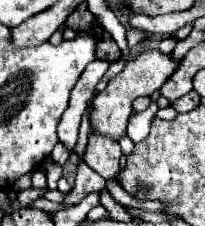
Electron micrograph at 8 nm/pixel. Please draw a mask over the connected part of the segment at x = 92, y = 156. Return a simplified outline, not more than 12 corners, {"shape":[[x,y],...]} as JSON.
{"shape":[[93,130],[83,160],[105,180],[121,170],[121,148]]}

